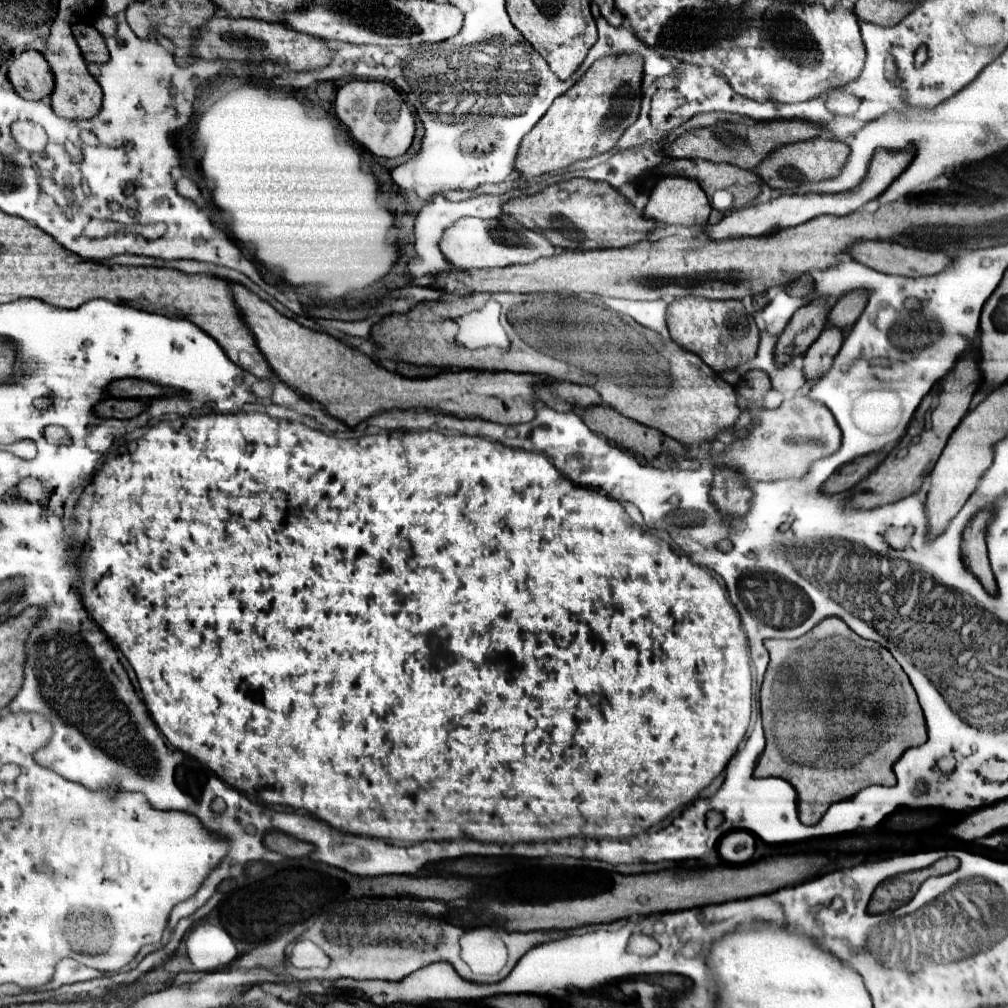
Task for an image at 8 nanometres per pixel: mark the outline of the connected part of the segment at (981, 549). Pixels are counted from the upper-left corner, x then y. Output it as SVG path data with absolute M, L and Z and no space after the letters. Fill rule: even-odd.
M978 516L964 534L964 554L970 558L970 564L974 568L974 574L984 584L984 588L992 594L996 594L996 582L990 570L990 562L986 556L986 542L984 542L984 528L986 528L986 516Z

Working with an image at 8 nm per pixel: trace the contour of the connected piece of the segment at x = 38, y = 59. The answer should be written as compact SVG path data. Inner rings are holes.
M24 50L12 56L8 66L8 80L16 94L24 100L42 100L50 96L54 88L52 70L44 56L36 50Z

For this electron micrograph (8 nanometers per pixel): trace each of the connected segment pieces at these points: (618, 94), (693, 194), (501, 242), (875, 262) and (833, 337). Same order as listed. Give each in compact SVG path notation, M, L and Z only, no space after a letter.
M640 54L600 58L562 98L556 98L544 118L526 134L518 150L516 168L524 180L560 170L576 160L598 156L616 146L616 140L640 114L644 64Z
M664 178L652 190L644 216L662 226L704 226L710 210L710 202L698 182Z
M460 218L456 224L444 230L440 240L440 252L448 260L450 266L460 270L470 268L496 268L496 266L510 266L510 264L528 264L542 256L552 256L556 248L542 236L522 226L504 222L506 218L498 220L482 220L482 218Z
M858 240L854 242L854 246L850 246L850 250L846 250L846 254L878 272L912 278L936 274L950 262L944 252L920 250L886 240Z
M826 326L818 340L804 354L804 374L808 380L820 378L832 364L844 342L844 330L836 326Z

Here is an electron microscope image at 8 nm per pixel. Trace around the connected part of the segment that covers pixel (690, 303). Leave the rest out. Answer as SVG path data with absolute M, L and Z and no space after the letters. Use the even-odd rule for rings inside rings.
M694 296L676 298L672 304L668 304L666 322L668 322L668 330L670 330L672 340L676 344L680 344L682 348L698 354L716 372L736 368L736 366L740 366L740 364L744 364L756 356L760 330L758 330L754 318L750 314L746 314L742 300L708 300L708 298L694 298Z

